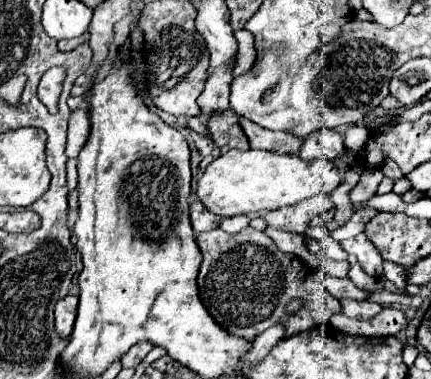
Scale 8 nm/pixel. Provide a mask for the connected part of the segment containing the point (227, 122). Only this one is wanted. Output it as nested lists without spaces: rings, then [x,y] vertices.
[[[226,110],[218,116],[212,116],[208,120],[208,130],[210,130],[210,136],[212,136],[214,144],[220,148],[222,154],[226,154],[232,148],[238,148],[238,150],[248,150],[250,148],[248,138],[242,132],[242,128],[238,124],[238,118],[232,110]]]

